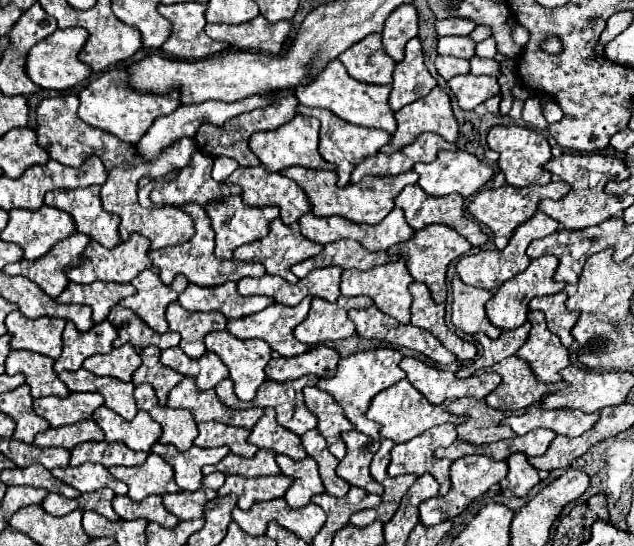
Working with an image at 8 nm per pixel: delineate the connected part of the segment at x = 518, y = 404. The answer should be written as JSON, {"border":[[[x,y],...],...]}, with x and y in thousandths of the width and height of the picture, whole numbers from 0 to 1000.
{"border":[[[801,652],[782,670],[767,674],[767,681],[785,681],[792,689],[789,707],[770,722],[770,744],[782,751],[826,751],[839,740],[852,740],[864,718],[890,711],[890,700],[855,703],[845,696],[836,670],[817,652]]]}

